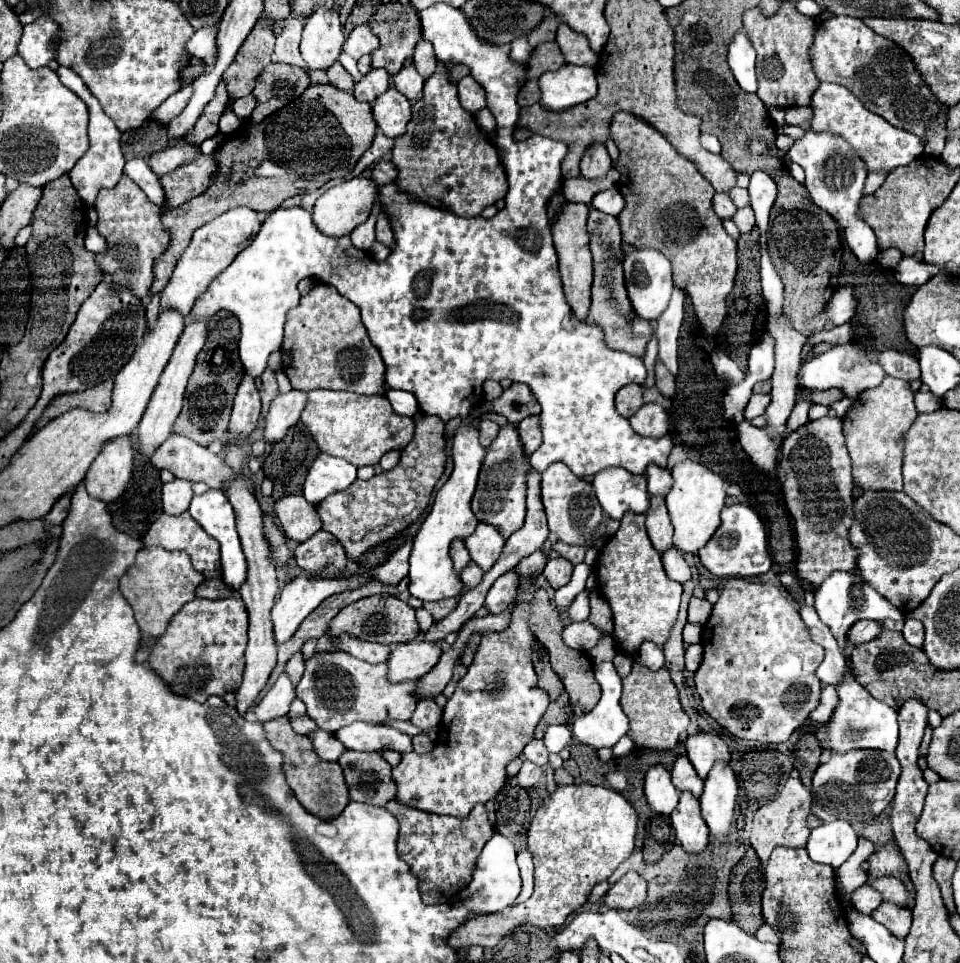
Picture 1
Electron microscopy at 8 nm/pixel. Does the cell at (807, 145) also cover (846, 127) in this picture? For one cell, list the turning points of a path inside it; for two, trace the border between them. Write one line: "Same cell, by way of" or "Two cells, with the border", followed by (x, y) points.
Two cells, with the border (811, 129), (814, 132), (831, 130), (833, 133), (839, 134), (850, 146), (853, 146), (853, 149), (857, 150), (857, 153), (865, 162)

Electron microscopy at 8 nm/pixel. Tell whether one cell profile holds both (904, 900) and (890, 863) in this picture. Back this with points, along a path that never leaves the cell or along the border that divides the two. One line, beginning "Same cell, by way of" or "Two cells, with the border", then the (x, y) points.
Two cells, with the border (870, 876), (875, 879), (886, 876), (899, 878), (908, 889), (912, 900)

